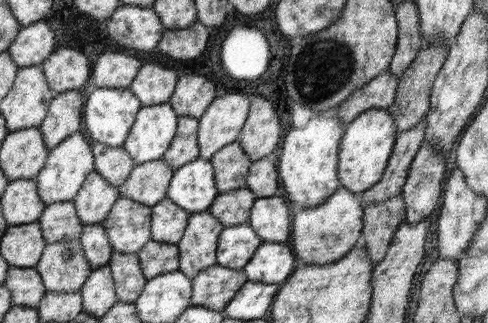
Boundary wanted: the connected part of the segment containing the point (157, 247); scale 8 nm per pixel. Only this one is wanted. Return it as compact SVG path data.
M151 240L135 254L138 256L142 273L147 280L179 268L179 249L176 244Z

